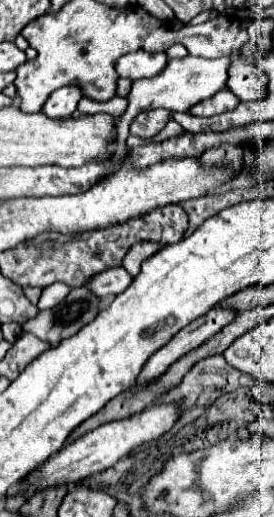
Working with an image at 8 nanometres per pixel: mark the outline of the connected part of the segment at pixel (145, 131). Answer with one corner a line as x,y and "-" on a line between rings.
165,109
145,111
139,117
135,117
135,121
131,123
131,135
141,139
151,139
165,127
169,119
171,119
171,113
167,113

